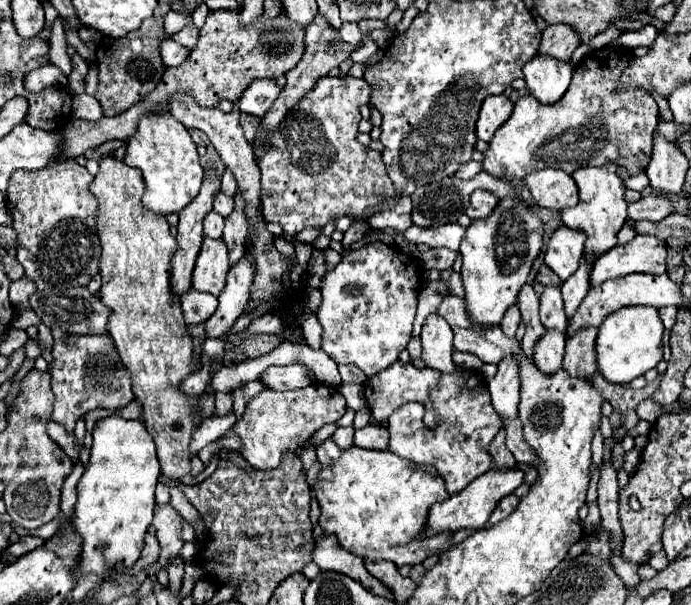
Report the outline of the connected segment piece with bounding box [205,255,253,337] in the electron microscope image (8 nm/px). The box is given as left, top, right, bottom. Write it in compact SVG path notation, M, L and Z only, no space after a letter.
M243 255L237 265L229 269L227 285L219 295L219 307L209 317L205 337L221 337L225 331L233 327L237 317L243 313L249 301L249 285L253 283L253 261Z

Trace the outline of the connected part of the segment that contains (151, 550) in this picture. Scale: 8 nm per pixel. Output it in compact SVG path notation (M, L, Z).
M149 531L149 533L145 535L145 547L143 547L141 557L137 559L137 563L135 563L133 567L121 569L121 571L123 571L123 573L129 573L129 575L137 575L139 571L145 571L151 563L155 563L157 557L159 557L159 541L157 541L155 533Z

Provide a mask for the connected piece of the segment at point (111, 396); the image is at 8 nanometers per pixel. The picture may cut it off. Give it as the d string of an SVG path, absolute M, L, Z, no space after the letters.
M69 335L67 339L57 339L53 341L51 355L53 363L49 367L49 373L51 389L55 393L55 407L51 419L55 423L61 423L69 433L75 429L75 421L87 411L97 407L121 409L133 401L129 371L121 363L109 335Z

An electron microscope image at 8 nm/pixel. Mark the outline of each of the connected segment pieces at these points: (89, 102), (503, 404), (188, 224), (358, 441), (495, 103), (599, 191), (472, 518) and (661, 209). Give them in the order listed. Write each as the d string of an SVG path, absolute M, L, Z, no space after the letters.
M81 93L81 95L73 95L73 117L77 117L77 119L101 119L103 111L101 111L101 105L95 97Z
M505 357L499 365L497 375L487 383L487 389L491 393L493 407L501 419L513 419L517 417L517 405L519 405L519 357Z
M207 169L203 187L199 195L179 213L179 233L177 243L179 249L171 261L173 265L173 293L175 297L181 297L185 291L191 289L191 273L195 259L199 255L201 243L203 243L203 217L213 209L213 197L219 191L219 179L215 169Z
M367 425L359 431L355 431L355 445L363 449L381 449L385 451L389 447L389 431L385 427Z
M491 95L483 101L477 119L477 137L491 141L495 131L511 117L513 103L505 95Z
M609 163L603 169L585 167L585 169L579 169L577 173L573 173L573 179L579 187L579 203L573 209L561 211L563 225L581 227L587 233L585 255L587 255L591 267L599 255L607 253L611 247L617 245L617 233L627 219L627 203L623 199L625 187L623 187L623 179L615 173L615 169L617 169L617 165Z
M519 467L513 469L491 469L485 475L477 477L471 485L467 485L461 493L451 495L449 499L435 503L429 511L425 533L427 535L437 535L443 531L459 531L459 529L483 529L485 523L489 521L495 505L501 501L501 497L513 493L521 483L523 483L523 471Z
M651 193L641 197L639 201L629 205L629 219L633 221L661 221L667 215L675 213L675 207L671 205L671 199L663 193Z

